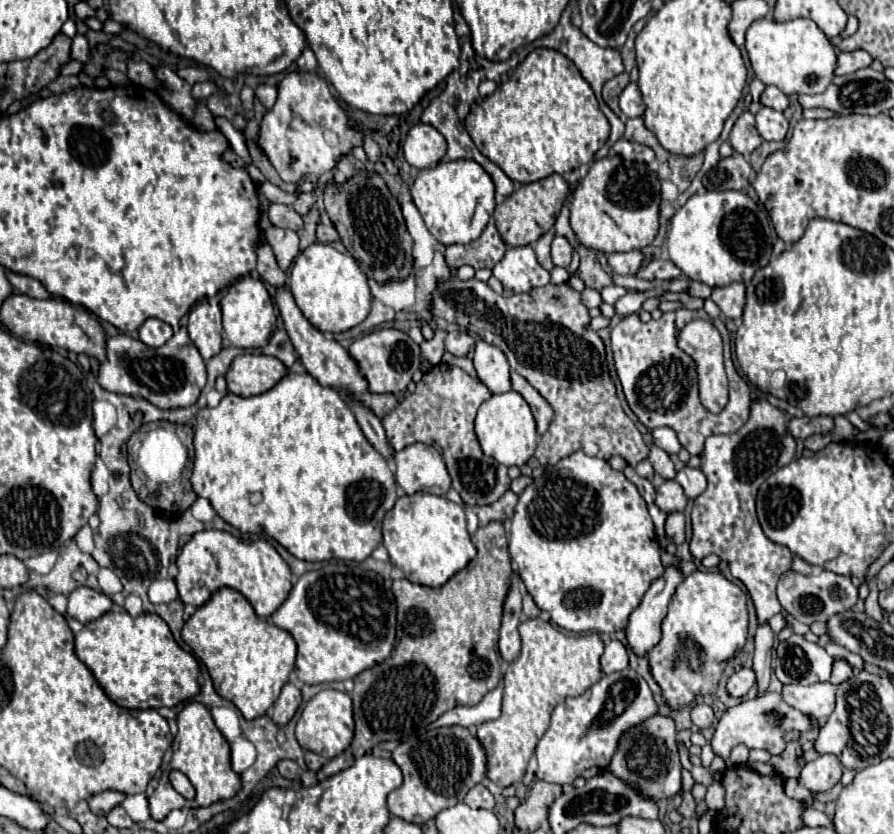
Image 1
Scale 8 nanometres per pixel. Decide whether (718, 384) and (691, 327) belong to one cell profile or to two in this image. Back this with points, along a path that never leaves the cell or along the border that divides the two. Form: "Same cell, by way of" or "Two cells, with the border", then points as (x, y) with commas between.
Same cell, by way of (717, 375), (705, 336)

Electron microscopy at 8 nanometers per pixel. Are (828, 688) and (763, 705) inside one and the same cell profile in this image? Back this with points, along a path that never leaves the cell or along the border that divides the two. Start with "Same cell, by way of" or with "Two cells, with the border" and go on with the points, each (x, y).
Two cells, with the border (781, 691), (783, 700), (789, 706), (800, 710), (807, 716)

